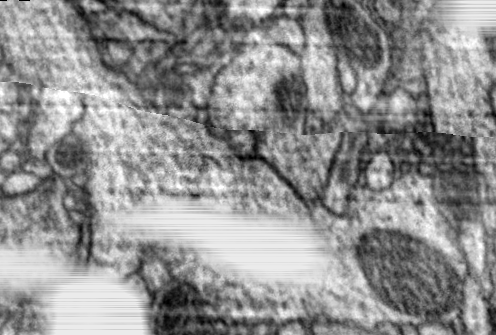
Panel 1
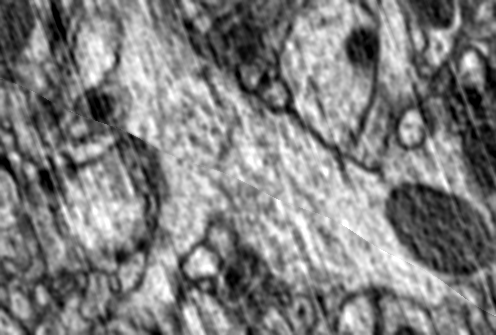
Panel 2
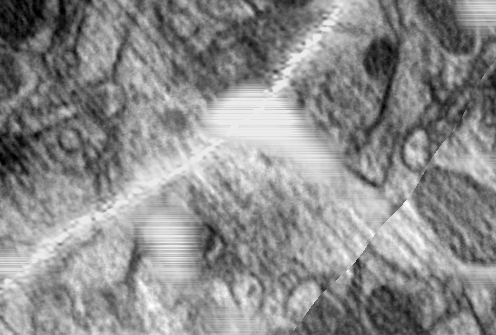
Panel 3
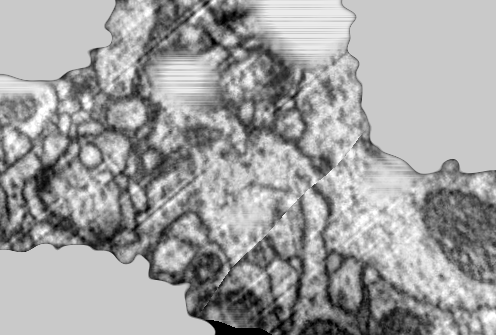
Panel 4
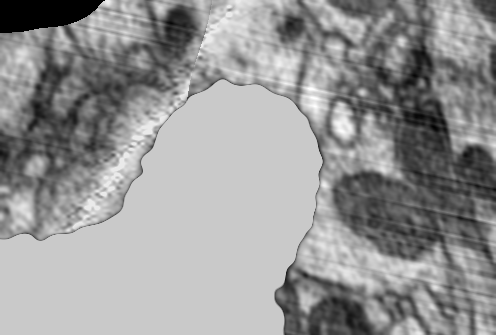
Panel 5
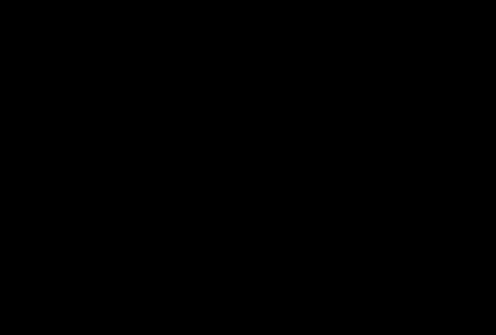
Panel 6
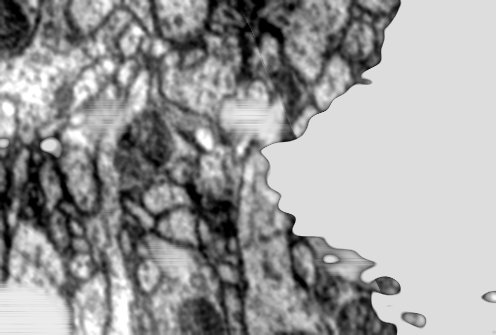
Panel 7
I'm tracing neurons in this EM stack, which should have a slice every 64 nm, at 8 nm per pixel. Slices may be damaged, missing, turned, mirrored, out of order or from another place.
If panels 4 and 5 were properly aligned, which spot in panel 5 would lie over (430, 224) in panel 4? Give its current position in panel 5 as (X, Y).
(341, 212)

